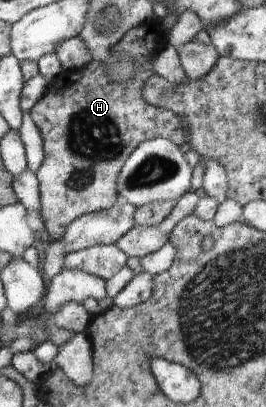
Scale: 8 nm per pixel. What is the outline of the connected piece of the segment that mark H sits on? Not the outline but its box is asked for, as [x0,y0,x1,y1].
[30,21,189,240]

